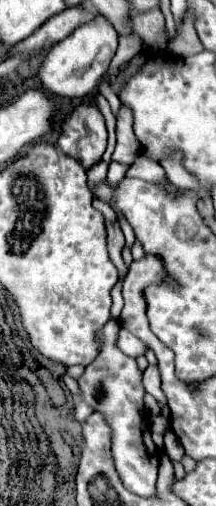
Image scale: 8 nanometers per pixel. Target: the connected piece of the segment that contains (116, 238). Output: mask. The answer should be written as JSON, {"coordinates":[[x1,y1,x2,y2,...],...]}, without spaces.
{"coordinates":[[96,199,96,201,94,201,94,207,104,213,104,219,106,219,106,225,108,225,108,253,110,253,112,263,118,267,120,277,124,277,124,275,126,275,126,265,124,265,124,261,122,261,122,255,120,255,120,251,124,249,124,235,122,235,122,231,120,231,118,219,116,219,114,211,112,211,106,203,102,203,102,201]]}

